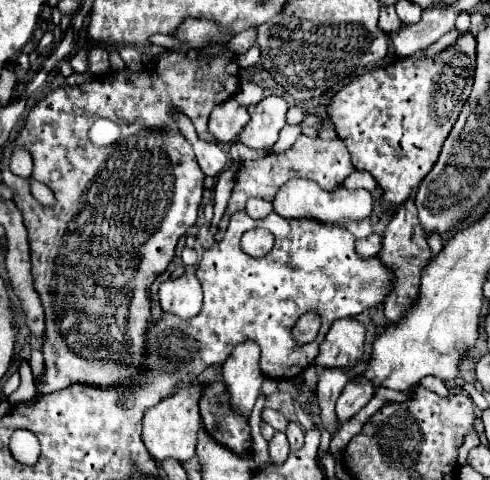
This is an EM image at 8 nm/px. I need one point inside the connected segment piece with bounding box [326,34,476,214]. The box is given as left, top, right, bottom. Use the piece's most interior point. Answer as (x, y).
(394, 120)

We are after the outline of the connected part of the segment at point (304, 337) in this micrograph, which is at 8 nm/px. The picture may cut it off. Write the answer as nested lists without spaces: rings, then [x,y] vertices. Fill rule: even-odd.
[[[308,312],[296,322],[294,340],[298,344],[308,344],[308,342],[312,342],[316,338],[318,330],[320,330],[320,316],[316,312]]]

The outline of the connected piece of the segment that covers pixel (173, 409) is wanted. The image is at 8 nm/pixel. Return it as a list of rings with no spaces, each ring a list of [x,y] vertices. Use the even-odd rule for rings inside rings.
[[[204,384],[198,386],[184,386],[176,394],[164,398],[160,404],[146,410],[142,418],[142,442],[146,444],[148,452],[162,462],[164,458],[174,458],[180,462],[190,460],[196,454],[198,444],[198,430],[200,430],[200,396],[202,396]]]

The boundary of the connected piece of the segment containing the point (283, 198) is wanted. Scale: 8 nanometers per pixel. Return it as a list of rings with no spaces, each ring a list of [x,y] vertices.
[[[292,178],[288,180],[276,194],[274,198],[274,212],[280,214],[282,218],[318,218],[322,222],[336,222],[344,224],[348,218],[350,220],[362,220],[370,216],[374,200],[368,190],[346,190],[338,188],[338,192],[326,192],[322,190],[316,182],[304,180],[304,178]]]

